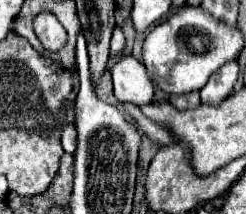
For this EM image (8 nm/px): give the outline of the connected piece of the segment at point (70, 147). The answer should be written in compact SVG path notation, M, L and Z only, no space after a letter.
M68 121L62 123L62 147L66 153L74 153L74 147L76 145L76 129L74 125L70 125Z

